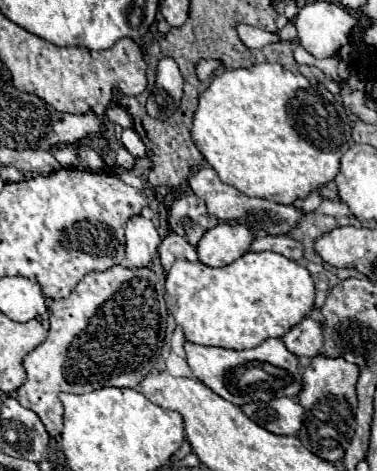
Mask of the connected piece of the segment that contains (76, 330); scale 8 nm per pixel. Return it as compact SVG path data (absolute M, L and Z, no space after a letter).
M116 264L106 272L88 272L74 288L68 298L54 300L48 308L50 312L50 330L46 340L36 346L26 358L26 382L16 390L16 398L22 406L36 412L46 426L52 438L62 432L62 404L58 394L72 392L84 394L98 390L102 386L120 386L120 388L136 388L150 372L154 372L156 362L162 352L164 332L166 332L166 302L164 302L164 286L158 274L146 268L126 268Z

